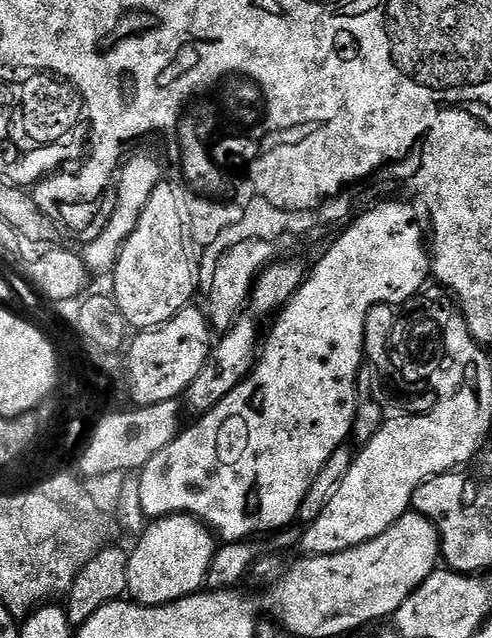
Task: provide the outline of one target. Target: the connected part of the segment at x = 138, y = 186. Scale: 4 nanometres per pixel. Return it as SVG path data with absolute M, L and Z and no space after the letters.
M147 154L128 157L119 174L118 198L109 222L98 238L86 243L81 250L83 261L92 275L105 274L107 276L116 270L123 244L135 230L135 226L143 214L143 209L146 208L147 201L151 198L151 193L162 180L163 174L161 174L161 168L155 159Z

